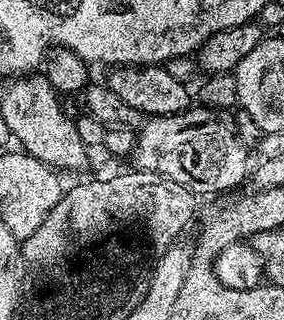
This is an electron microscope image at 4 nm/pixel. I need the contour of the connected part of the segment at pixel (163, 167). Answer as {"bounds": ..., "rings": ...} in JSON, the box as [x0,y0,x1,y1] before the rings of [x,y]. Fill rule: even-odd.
{"bounds":[133,108,248,196],"rings":[[[187,108],[178,114],[150,116],[141,123],[136,134],[133,165],[139,170],[162,174],[176,180],[195,196],[222,194],[242,181],[247,181],[248,150],[240,142],[237,126],[229,113],[209,108]]]}

